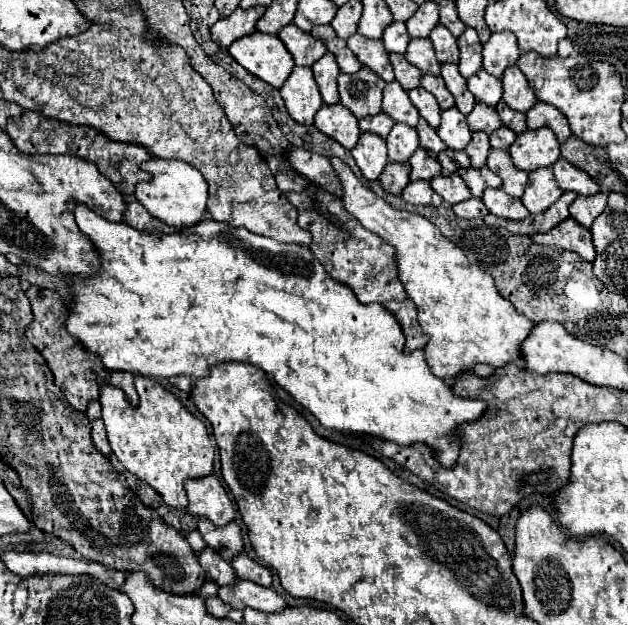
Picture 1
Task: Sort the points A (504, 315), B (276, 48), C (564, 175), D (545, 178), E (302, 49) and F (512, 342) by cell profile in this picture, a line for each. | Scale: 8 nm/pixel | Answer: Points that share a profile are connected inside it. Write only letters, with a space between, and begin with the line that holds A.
A F
B
C
D
E

